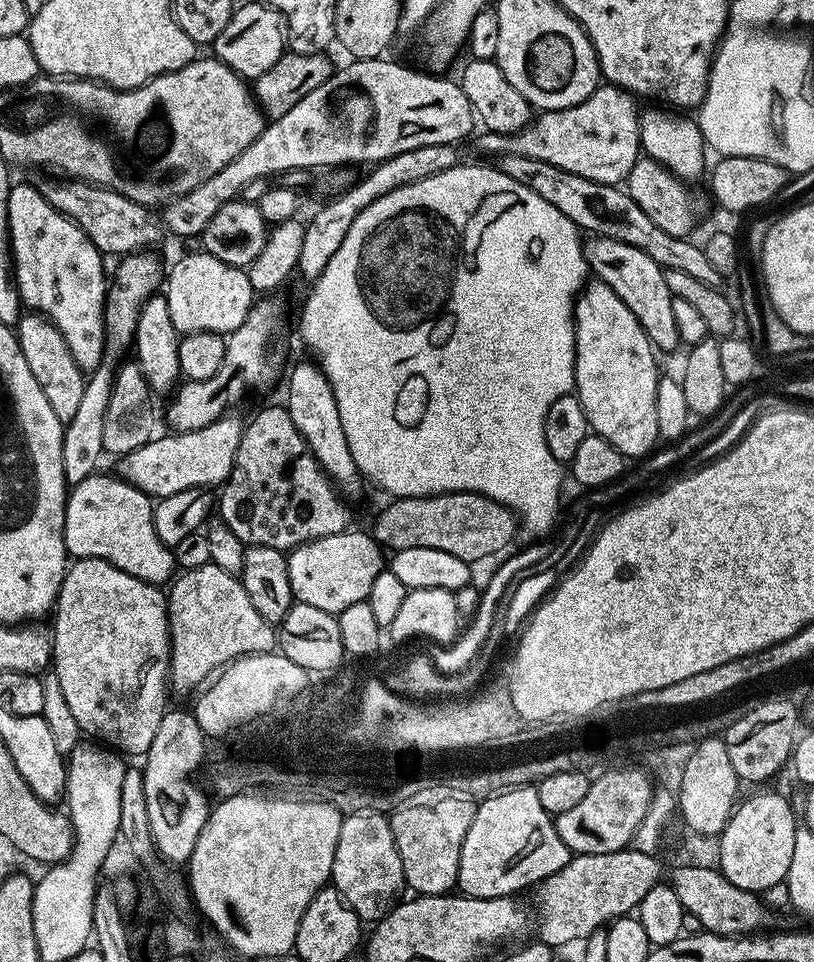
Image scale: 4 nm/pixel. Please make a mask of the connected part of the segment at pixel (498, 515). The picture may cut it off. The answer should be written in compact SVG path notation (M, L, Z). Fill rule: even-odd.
M444 492L434 496L405 496L391 499L378 514L371 535L392 552L411 547L443 550L475 564L502 551L518 532L518 518L512 509L476 492Z

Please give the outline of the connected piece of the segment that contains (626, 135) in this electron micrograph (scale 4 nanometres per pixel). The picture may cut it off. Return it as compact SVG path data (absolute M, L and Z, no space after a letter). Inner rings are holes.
M606 82L596 88L594 94L586 102L580 103L576 107L564 108L561 111L543 111L522 131L510 135L498 135L496 132L489 131L482 132L482 135L479 136L478 134L473 139L473 142L475 141L474 146L484 154L494 154L494 156L510 153L538 158L539 161L548 162L552 166L558 166L559 169L578 174L579 177L588 178L590 181L619 187L627 181L630 170L634 170L636 161L642 156L639 132L641 109L636 108L636 103L638 100L633 93Z

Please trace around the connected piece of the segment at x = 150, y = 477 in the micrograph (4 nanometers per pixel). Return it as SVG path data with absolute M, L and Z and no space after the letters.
M229 414L210 426L202 426L202 430L172 432L168 436L153 435L152 439L138 446L138 450L130 450L115 461L115 475L157 501L191 488L215 489L223 485L232 472L244 425L243 419Z

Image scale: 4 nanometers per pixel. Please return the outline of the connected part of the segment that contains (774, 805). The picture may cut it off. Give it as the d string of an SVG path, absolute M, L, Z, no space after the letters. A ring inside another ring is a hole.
M760 792L737 803L732 817L718 837L720 873L734 886L747 892L763 894L768 887L782 883L790 870L794 855L794 838L798 827L792 804L776 792Z

